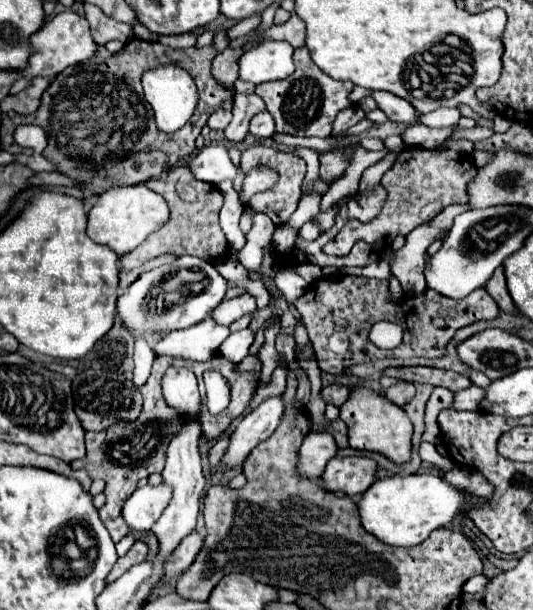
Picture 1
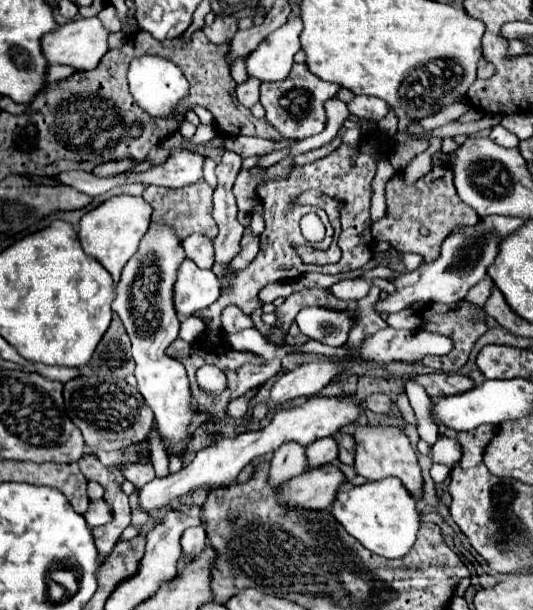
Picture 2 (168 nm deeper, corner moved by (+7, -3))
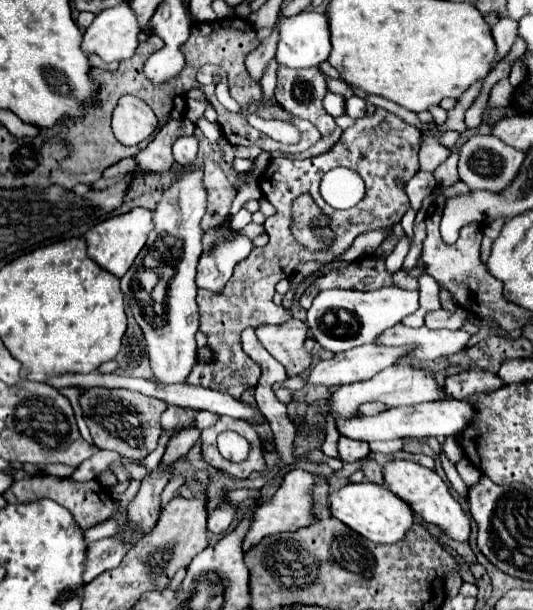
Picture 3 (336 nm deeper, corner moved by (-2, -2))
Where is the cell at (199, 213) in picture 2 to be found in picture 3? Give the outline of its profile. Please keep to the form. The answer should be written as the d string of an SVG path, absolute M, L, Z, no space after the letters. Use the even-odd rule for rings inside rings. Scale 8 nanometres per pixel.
M210 158L204 160L204 188L208 192L208 208L200 222L202 230L226 226L232 202L236 198L236 188L228 182L224 172Z

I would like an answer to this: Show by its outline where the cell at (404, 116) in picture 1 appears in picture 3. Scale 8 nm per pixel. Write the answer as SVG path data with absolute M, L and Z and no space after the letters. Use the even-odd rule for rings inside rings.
M352 96L346 100L346 114L352 116L352 118L364 118L364 110L368 106L368 100L366 98L360 98L360 96Z

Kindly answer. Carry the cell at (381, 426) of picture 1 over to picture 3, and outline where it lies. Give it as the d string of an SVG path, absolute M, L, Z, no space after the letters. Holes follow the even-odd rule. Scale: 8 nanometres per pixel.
M388 460L382 466L382 474L384 474L384 484L394 494L398 494L402 500L406 500L412 506L412 510L424 518L424 522L438 524L450 538L454 538L458 542L468 540L470 520L464 514L464 510L460 508L460 504L448 492L448 486L442 482L442 478L434 470L424 468L422 464L418 464L414 460Z

